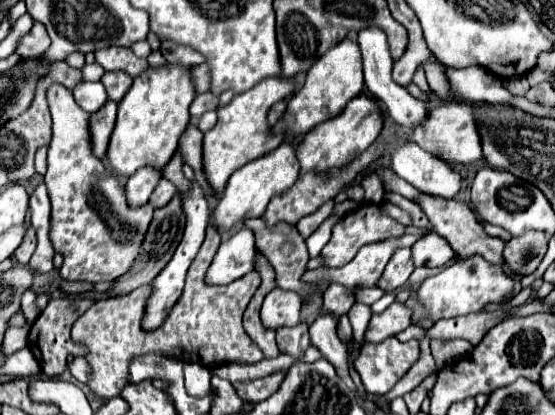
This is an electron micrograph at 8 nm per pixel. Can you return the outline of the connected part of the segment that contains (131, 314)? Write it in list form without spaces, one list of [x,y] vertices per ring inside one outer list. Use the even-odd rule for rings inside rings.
[[[213,225],[207,227],[207,237],[193,259],[185,289],[161,327],[153,331],[145,331],[141,327],[147,299],[151,293],[151,285],[143,285],[125,297],[111,297],[97,301],[85,315],[81,315],[71,331],[71,337],[77,345],[87,349],[85,361],[91,367],[89,373],[89,389],[101,397],[111,399],[121,393],[125,385],[129,385],[129,365],[135,357],[145,353],[167,353],[183,363],[201,363],[207,367],[219,367],[225,363],[257,363],[263,359],[259,347],[251,341],[247,331],[243,329],[243,313],[257,291],[261,277],[257,271],[239,277],[229,285],[209,285],[205,281],[205,273],[221,245],[221,237]]]

